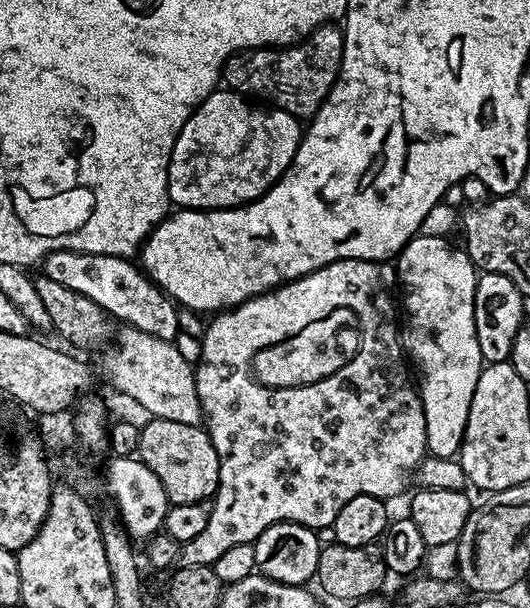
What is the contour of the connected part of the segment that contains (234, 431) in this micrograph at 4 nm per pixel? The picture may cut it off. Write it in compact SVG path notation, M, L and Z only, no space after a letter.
M343 259L289 281L269 293L247 299L242 305L218 312L210 320L214 321L206 327L205 338L201 341L201 362L198 360L195 365L195 391L199 395L204 428L219 459L219 483L217 492L211 498L211 519L207 519L207 527L203 527L195 539L180 546L181 565L212 566L215 559L219 559L219 555L224 555L229 548L252 545L267 527L280 521L299 523L314 531L328 530L335 523L335 515L339 515L343 503L355 499L355 495L390 499L399 496L408 487L409 481L411 485L417 466L427 456L427 419L423 415L418 386L409 382L409 373L405 370L407 357L403 352L399 329L397 333L399 309L393 306L393 285L395 289L397 284L397 270L392 264Z

